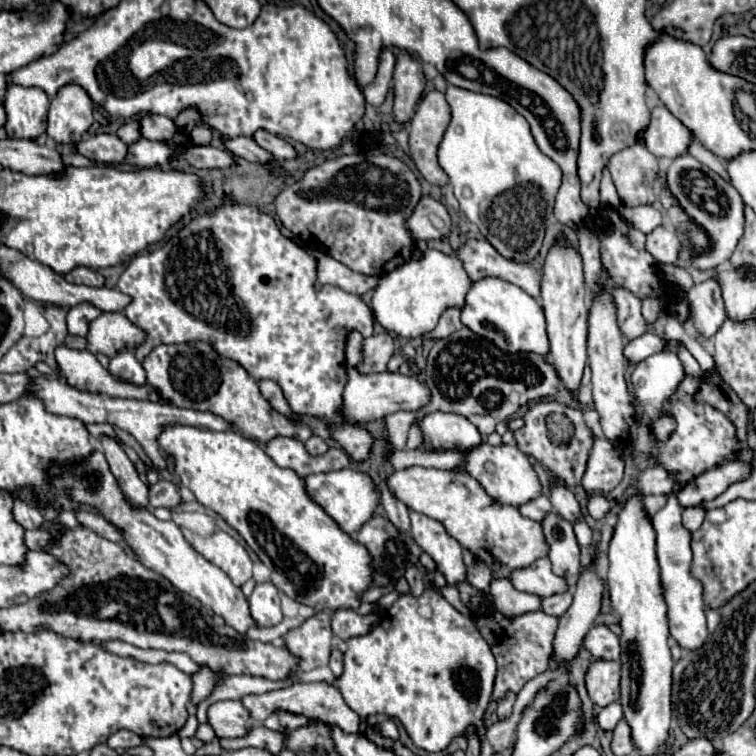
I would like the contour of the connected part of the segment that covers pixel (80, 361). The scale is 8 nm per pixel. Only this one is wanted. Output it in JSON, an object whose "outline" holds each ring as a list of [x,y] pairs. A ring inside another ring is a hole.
{"outline":[[[58,346],[54,350],[54,358],[56,358],[56,364],[58,364],[60,376],[80,392],[106,394],[106,396],[112,396],[112,398],[134,398],[134,400],[152,400],[152,402],[160,402],[160,404],[170,404],[168,400],[162,400],[160,392],[156,388],[150,388],[150,384],[142,384],[142,388],[138,388],[138,384],[126,384],[126,380],[118,380],[88,350],[72,350],[72,348],[66,348],[66,346]]]}

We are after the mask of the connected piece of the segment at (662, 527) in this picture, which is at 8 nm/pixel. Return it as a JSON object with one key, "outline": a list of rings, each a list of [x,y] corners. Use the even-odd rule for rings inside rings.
{"outline":[[[672,492],[672,494],[668,494],[666,506],[662,510],[658,510],[656,516],[652,516],[652,524],[654,524],[654,530],[656,530],[656,556],[658,556],[658,564],[660,564],[662,598],[666,600],[666,606],[668,606],[666,614],[668,614],[670,634],[676,638],[676,642],[680,646],[696,650],[706,642],[708,630],[706,630],[706,616],[704,616],[702,584],[690,572],[690,564],[692,564],[690,540],[692,540],[692,534],[690,534],[690,530],[686,530],[682,526],[680,514],[682,514],[682,508],[676,500],[676,494]]]}

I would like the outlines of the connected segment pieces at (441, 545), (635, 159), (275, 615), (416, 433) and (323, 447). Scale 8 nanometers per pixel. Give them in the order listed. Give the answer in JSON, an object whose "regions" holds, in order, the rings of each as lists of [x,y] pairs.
{"regions":[[[[410,512],[410,520],[412,538],[436,562],[436,568],[446,578],[446,584],[456,586],[460,582],[466,582],[462,548],[454,538],[446,534],[444,526],[438,520],[432,520],[418,512]]],[[[632,144],[608,160],[608,170],[626,206],[654,204],[654,184],[660,174],[658,158],[642,144]]],[[[272,582],[258,584],[250,596],[250,614],[258,628],[276,626],[282,622],[280,594]]],[[[418,420],[410,426],[408,430],[408,442],[406,442],[406,450],[416,450],[420,444],[422,444],[424,436],[422,436],[422,430],[418,428]]],[[[312,436],[308,442],[306,442],[306,450],[312,454],[312,456],[320,456],[328,450],[328,444],[320,438],[320,436]]]]}

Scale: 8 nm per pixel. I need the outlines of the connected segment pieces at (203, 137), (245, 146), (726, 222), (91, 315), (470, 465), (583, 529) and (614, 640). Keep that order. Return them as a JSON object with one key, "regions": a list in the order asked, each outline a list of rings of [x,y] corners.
{"regions":[[[[196,124],[194,130],[190,132],[190,138],[192,138],[194,144],[210,144],[212,130],[208,126],[204,126],[204,124]]],[[[222,136],[222,142],[224,142],[226,150],[230,150],[234,156],[242,156],[242,158],[246,158],[250,162],[264,164],[264,162],[270,162],[270,158],[272,158],[270,152],[266,152],[252,138],[246,138],[246,136],[236,136],[236,138]]],[[[682,154],[682,156],[674,158],[670,168],[666,170],[666,188],[678,200],[678,204],[688,214],[688,218],[696,226],[700,226],[706,232],[706,236],[710,238],[712,246],[708,248],[708,252],[690,256],[692,266],[698,272],[706,272],[706,270],[714,270],[716,266],[726,262],[732,256],[732,252],[744,232],[744,202],[742,202],[738,190],[730,182],[722,180],[708,166],[700,164],[690,154]]],[[[76,304],[68,310],[66,314],[66,322],[68,322],[68,332],[72,336],[86,336],[88,332],[88,324],[100,316],[100,310],[94,308],[92,304]]],[[[482,442],[480,446],[472,448],[460,466],[454,468],[454,472],[466,472],[468,476],[474,476],[482,484],[488,496],[498,500],[500,504],[510,504],[514,508],[520,508],[522,504],[528,504],[530,500],[540,496],[540,482],[538,476],[530,464],[530,460],[510,444],[500,444],[500,446],[490,446],[488,442]]],[[[584,520],[574,522],[574,532],[576,532],[576,538],[578,538],[580,548],[584,548],[584,550],[592,550],[592,548],[594,548],[594,536],[592,536],[592,530],[588,528],[588,524],[586,524]]],[[[596,624],[592,626],[584,640],[582,646],[594,656],[594,658],[604,658],[604,660],[618,660],[620,656],[620,640],[618,636],[614,636],[608,626]]]]}

